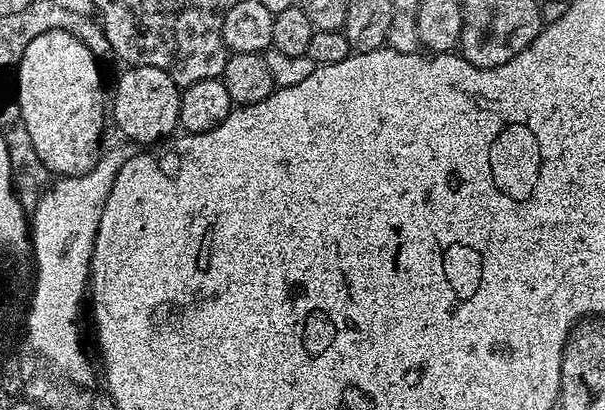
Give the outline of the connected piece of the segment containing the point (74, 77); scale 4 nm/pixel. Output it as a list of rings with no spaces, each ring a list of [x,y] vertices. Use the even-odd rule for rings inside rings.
[[[49,31],[42,35],[34,37],[25,53],[20,57],[17,66],[17,74],[19,73],[19,94],[17,100],[20,105],[21,117],[23,118],[23,130],[26,138],[31,140],[33,147],[37,149],[37,155],[41,157],[46,167],[59,177],[65,175],[84,175],[86,171],[92,171],[96,163],[99,161],[101,154],[101,146],[99,147],[99,138],[103,135],[103,79],[99,76],[99,64],[96,55],[94,55],[85,44],[77,37],[71,36],[65,31]]]

